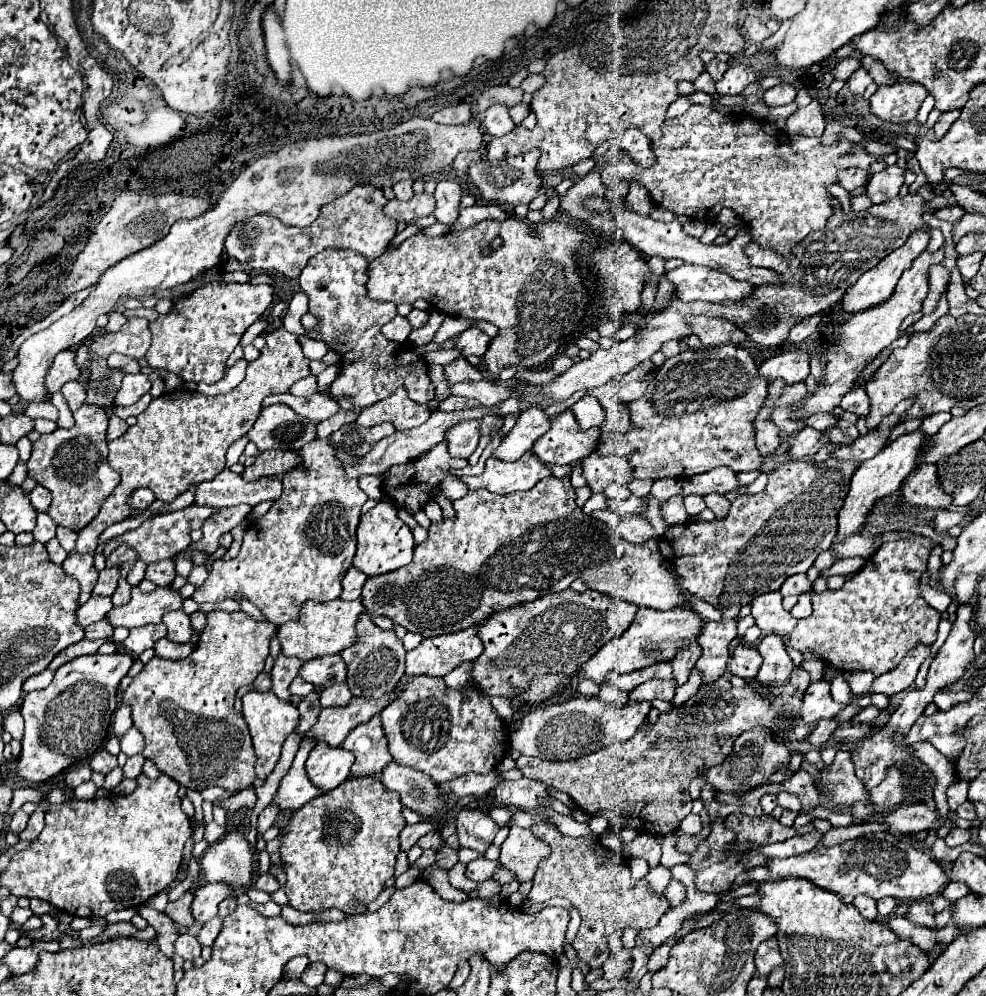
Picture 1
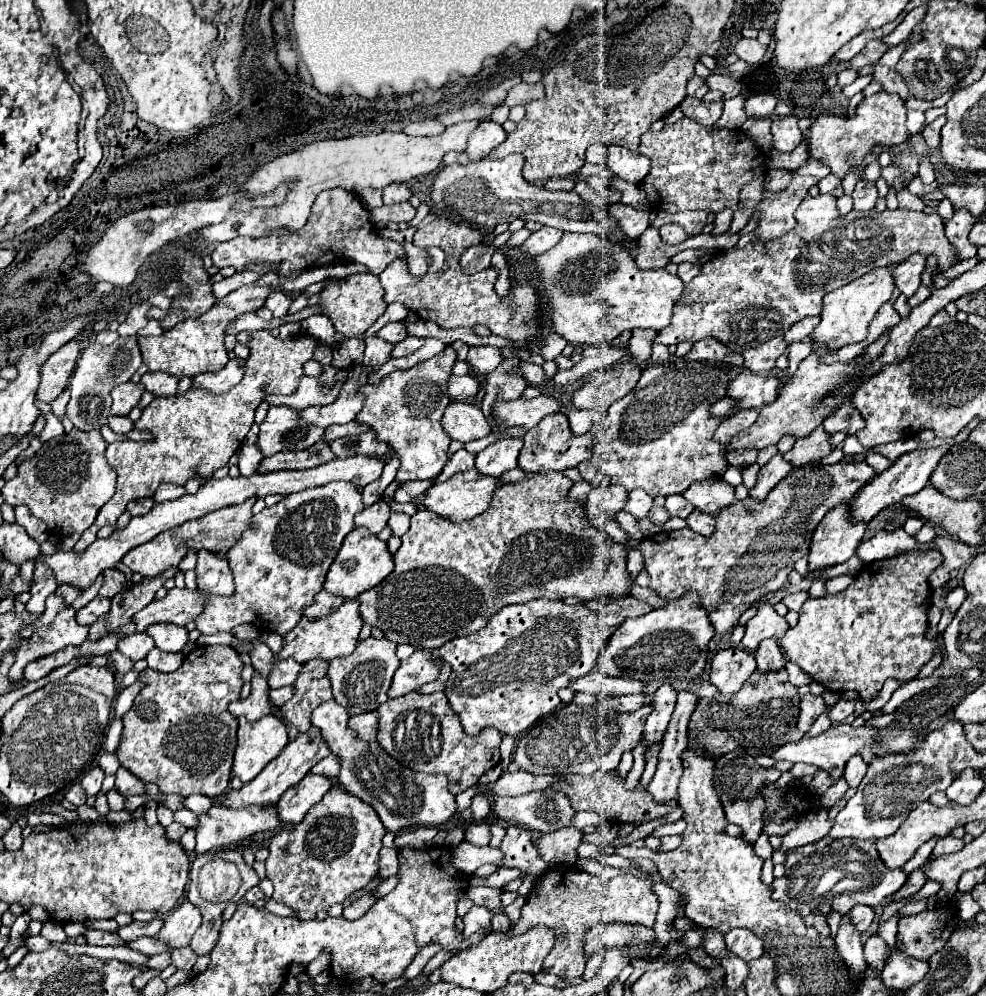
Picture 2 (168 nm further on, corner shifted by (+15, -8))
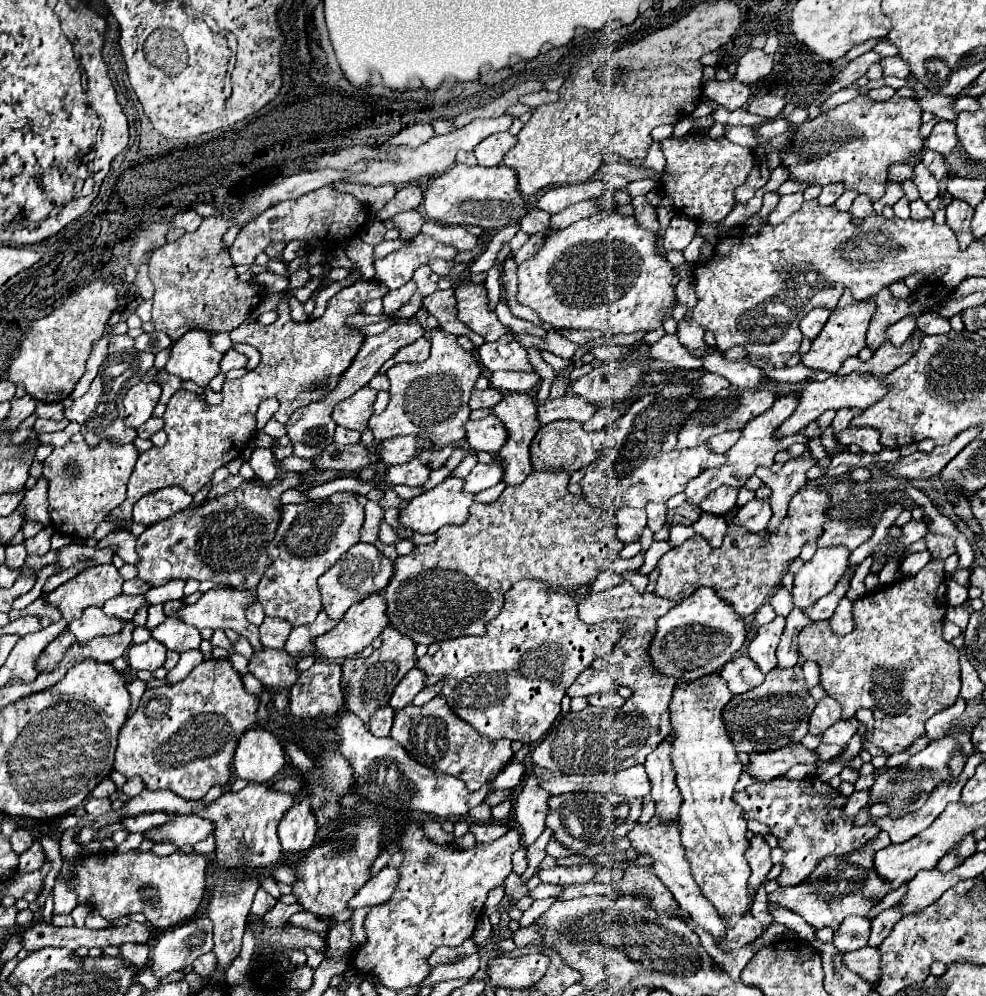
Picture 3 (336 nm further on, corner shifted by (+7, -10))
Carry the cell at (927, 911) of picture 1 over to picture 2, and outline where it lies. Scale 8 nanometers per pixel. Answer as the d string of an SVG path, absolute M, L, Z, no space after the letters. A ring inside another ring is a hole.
M940 903L938 909L934 907L932 911L902 917L898 921L896 949L890 949L888 957L892 951L900 951L908 957L928 961L946 945L950 935L960 927L960 921L962 919L958 917L958 911L952 909L952 903Z

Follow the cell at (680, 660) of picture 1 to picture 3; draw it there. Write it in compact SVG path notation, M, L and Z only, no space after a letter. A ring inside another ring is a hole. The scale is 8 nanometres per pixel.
M672 731L670 737L648 755L644 767L650 777L652 785L652 799L656 801L656 813L662 817L662 821L672 821L678 815L680 809L680 791L674 781L674 771L672 771Z

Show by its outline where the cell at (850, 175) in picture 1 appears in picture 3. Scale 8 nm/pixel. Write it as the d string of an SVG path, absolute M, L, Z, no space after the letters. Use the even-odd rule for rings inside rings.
M828 183L828 185L824 185L818 201L820 201L820 205L832 205L844 191L846 191L844 183Z

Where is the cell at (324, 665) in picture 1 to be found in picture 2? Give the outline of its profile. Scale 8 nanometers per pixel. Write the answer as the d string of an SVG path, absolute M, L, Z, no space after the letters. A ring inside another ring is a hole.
M274 659L272 671L268 673L268 685L270 689L278 689L278 687L286 687L286 685L294 685L298 673L300 673L300 663L290 659Z

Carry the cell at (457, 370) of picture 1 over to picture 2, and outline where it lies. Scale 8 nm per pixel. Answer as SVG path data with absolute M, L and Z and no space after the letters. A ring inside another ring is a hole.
M452 375L450 381L448 381L448 393L456 401L474 399L476 393L478 393L478 381L474 377L470 377L470 375L464 375L464 377Z

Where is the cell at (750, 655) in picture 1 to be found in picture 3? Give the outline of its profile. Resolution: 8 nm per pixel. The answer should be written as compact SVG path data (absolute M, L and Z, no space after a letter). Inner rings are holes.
M746 655L730 659L728 665L724 665L718 675L724 677L724 681L728 683L728 689L734 695L746 693L746 691L750 691L752 687L756 687L756 685L760 685L764 681L764 673Z

